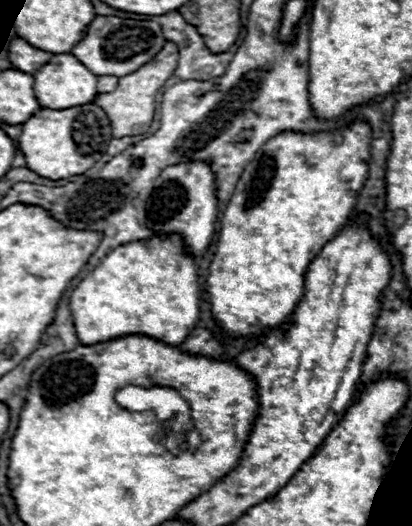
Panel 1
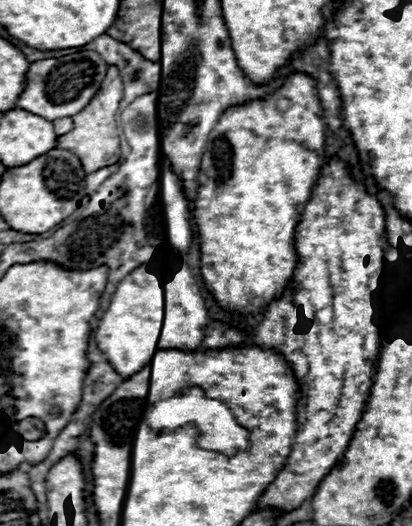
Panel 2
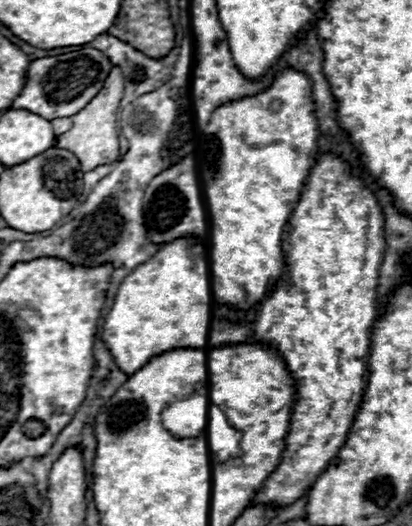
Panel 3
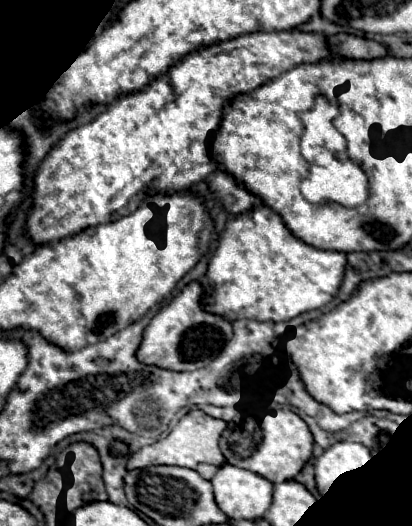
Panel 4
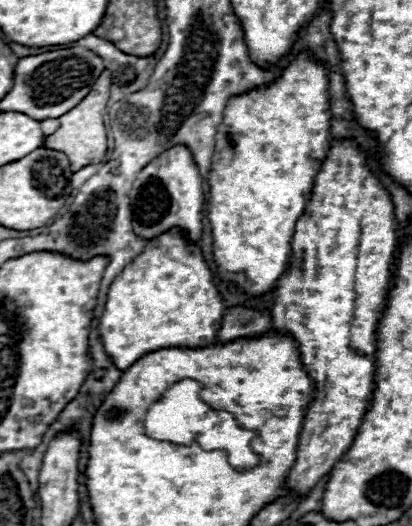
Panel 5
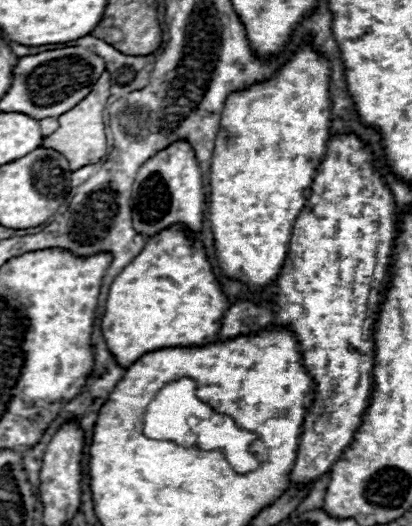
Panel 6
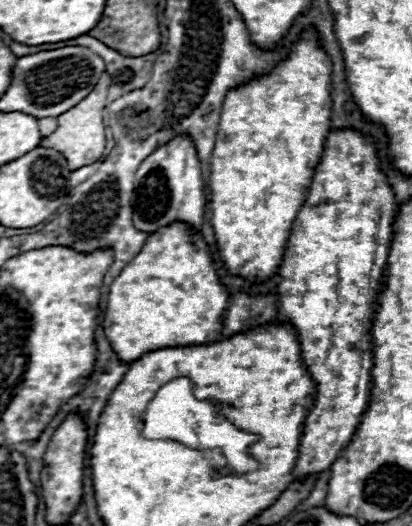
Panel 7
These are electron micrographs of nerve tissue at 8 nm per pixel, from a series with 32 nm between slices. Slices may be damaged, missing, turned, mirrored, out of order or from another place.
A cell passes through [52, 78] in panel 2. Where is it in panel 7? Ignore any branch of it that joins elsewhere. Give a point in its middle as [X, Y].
[48, 84]

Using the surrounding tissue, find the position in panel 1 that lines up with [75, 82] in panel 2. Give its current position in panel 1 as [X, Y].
[131, 46]

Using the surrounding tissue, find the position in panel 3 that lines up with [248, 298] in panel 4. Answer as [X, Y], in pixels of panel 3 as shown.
[164, 271]

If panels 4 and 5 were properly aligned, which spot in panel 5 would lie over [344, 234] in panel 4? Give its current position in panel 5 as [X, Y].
[136, 386]

